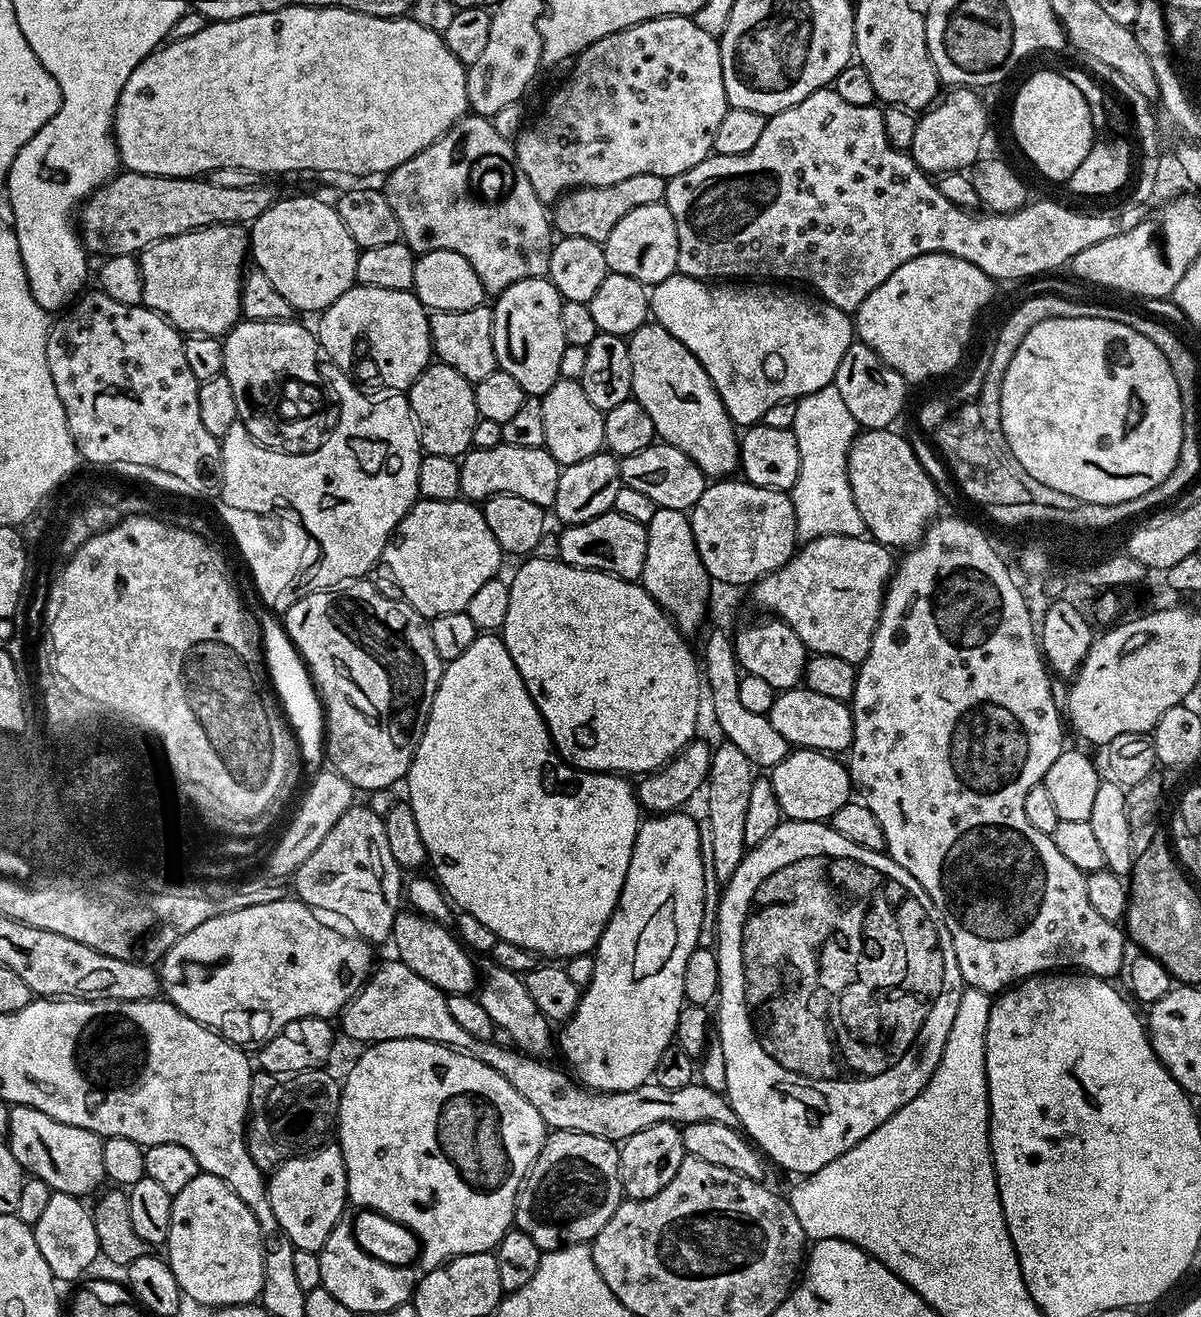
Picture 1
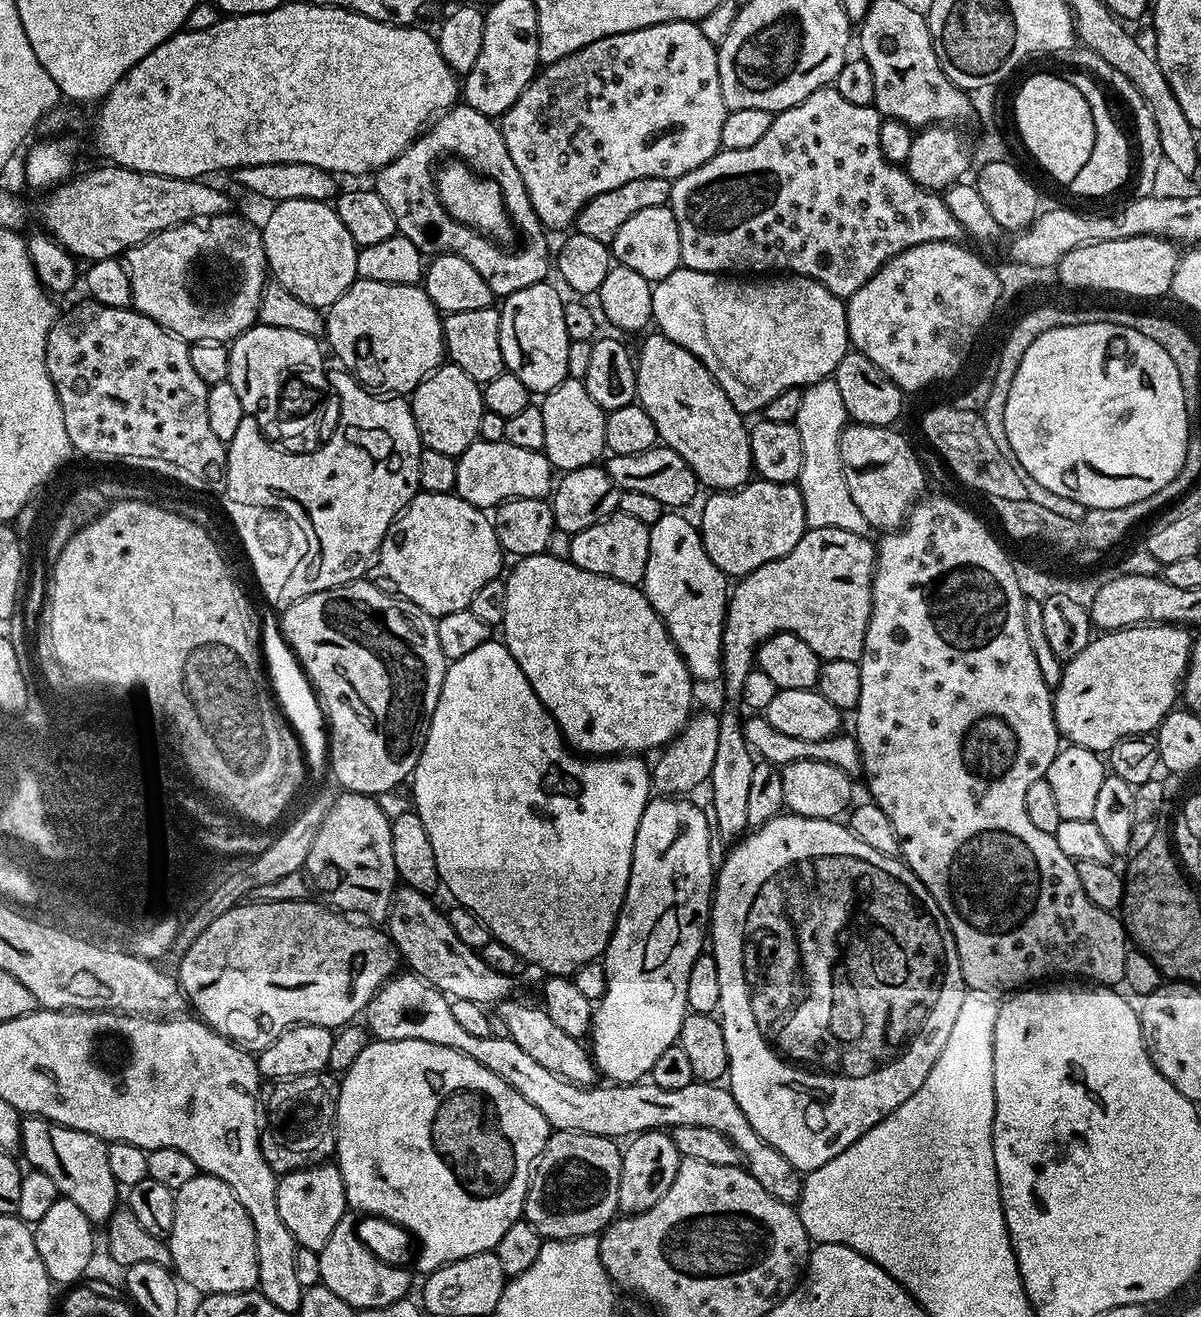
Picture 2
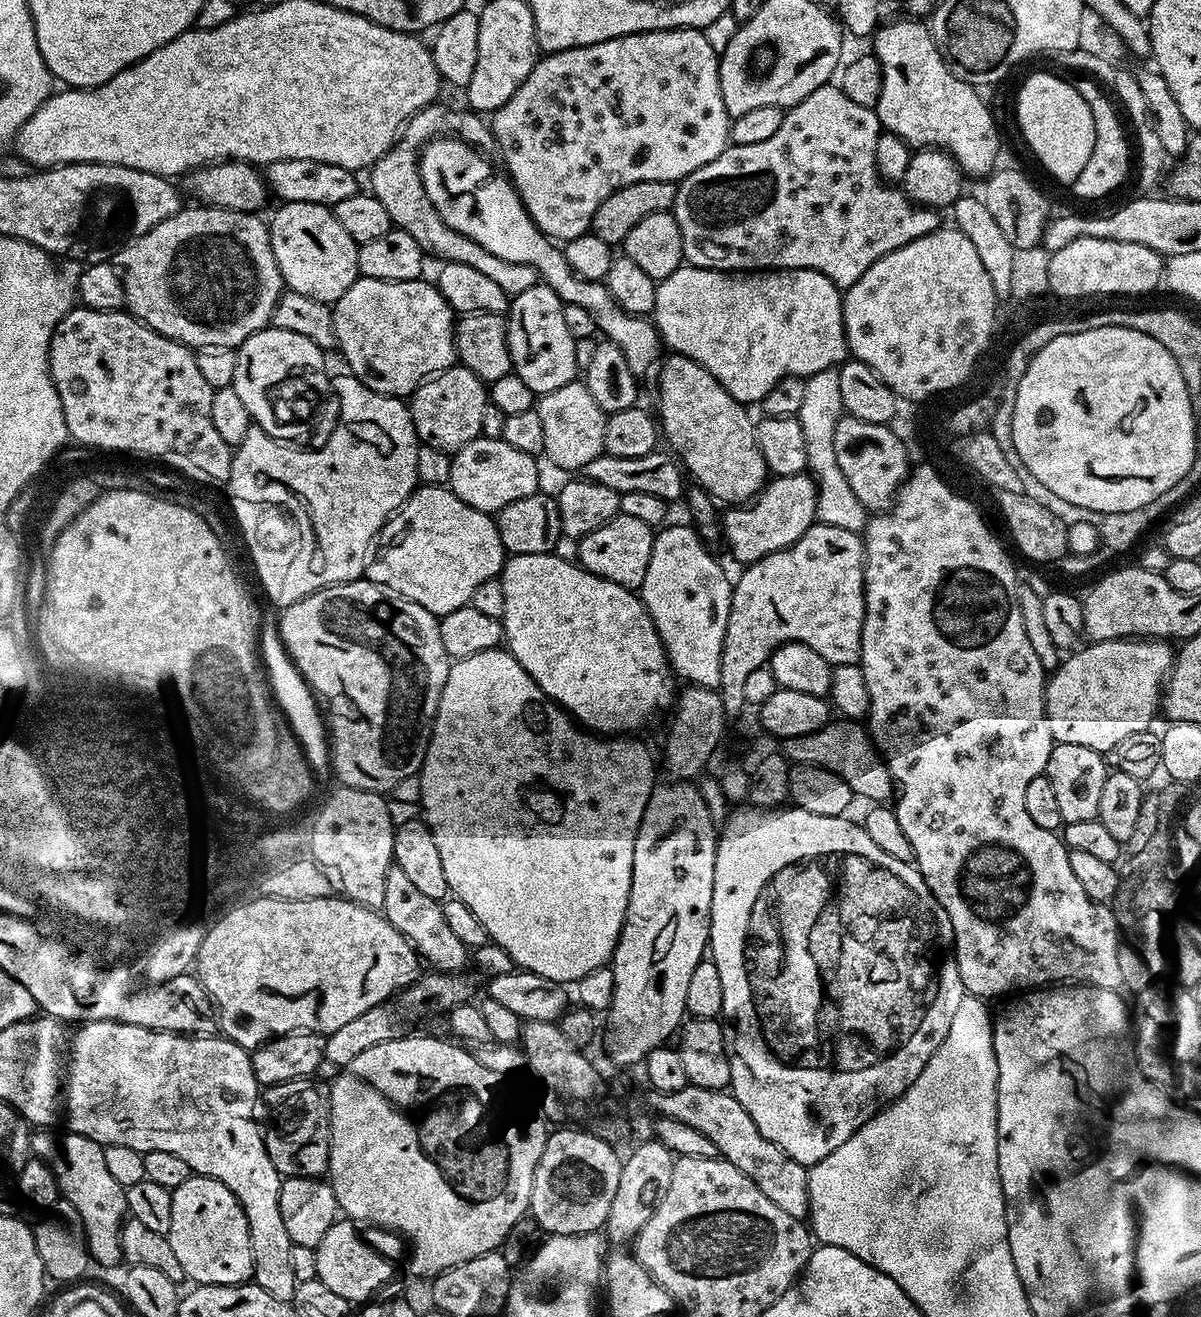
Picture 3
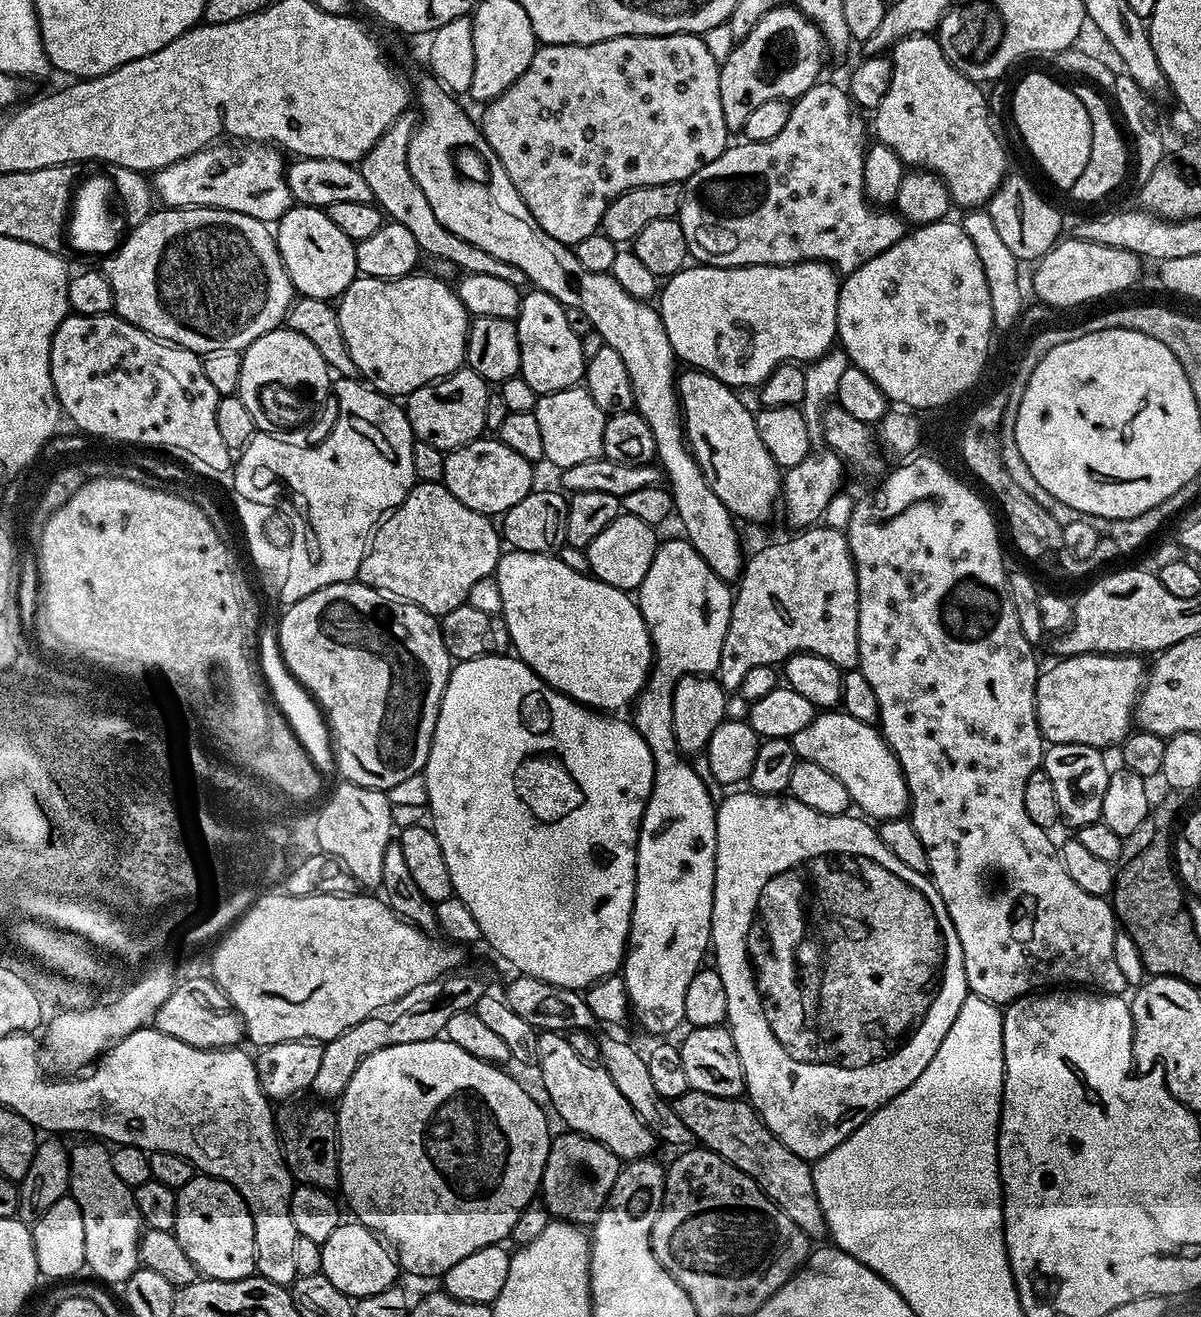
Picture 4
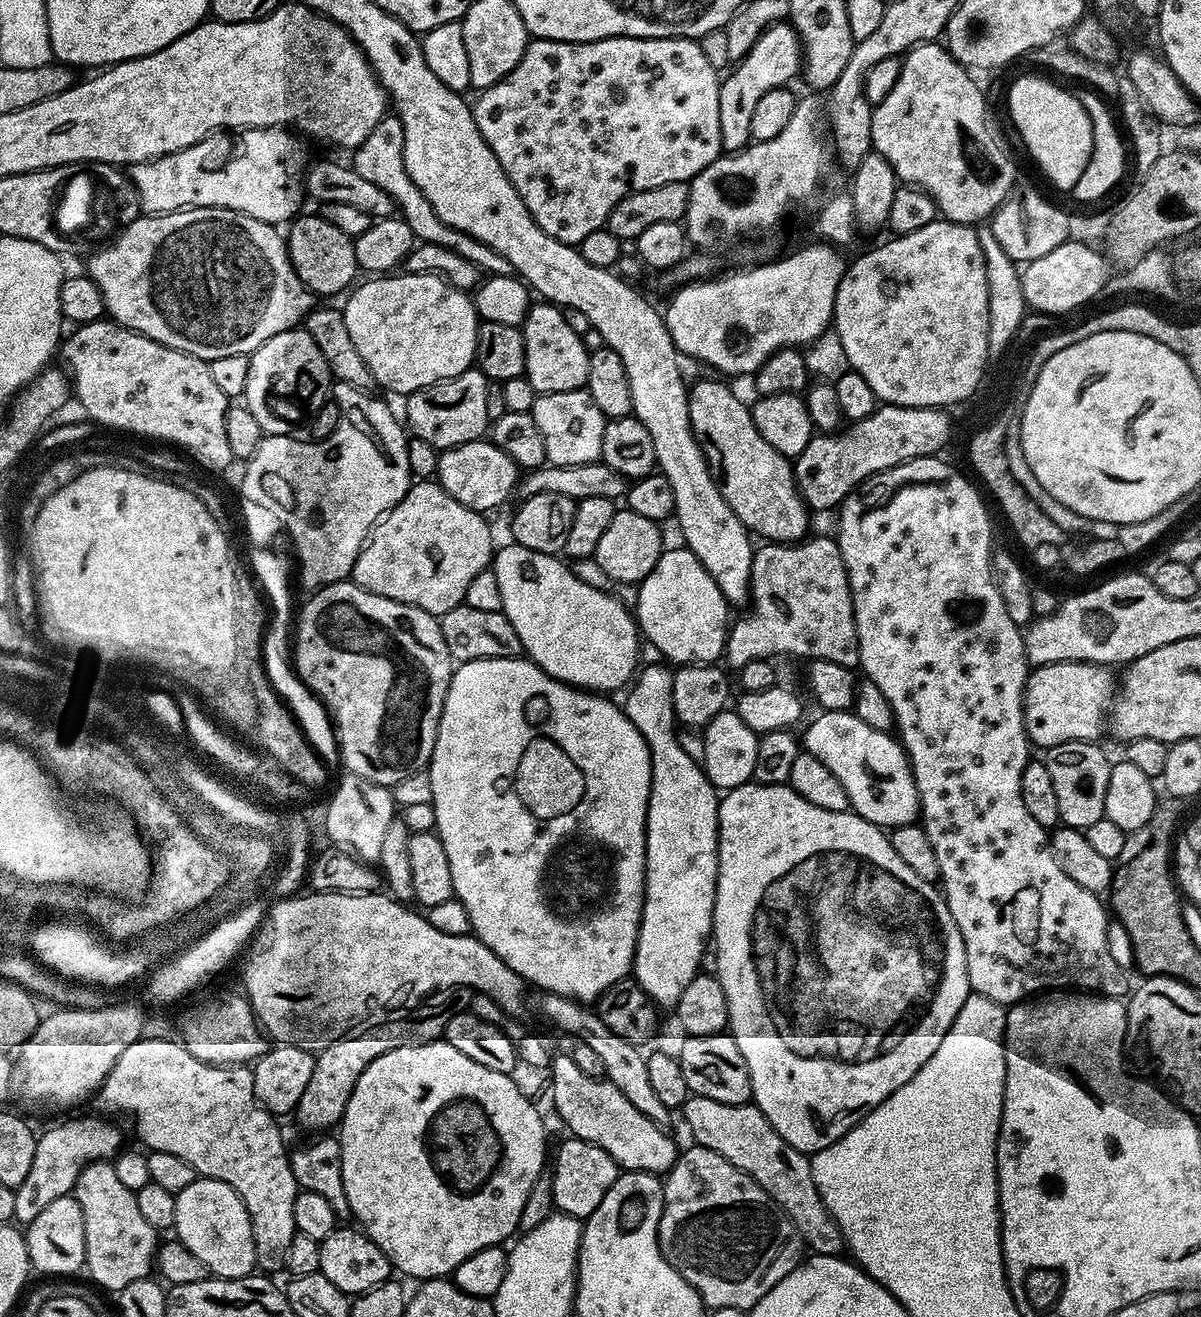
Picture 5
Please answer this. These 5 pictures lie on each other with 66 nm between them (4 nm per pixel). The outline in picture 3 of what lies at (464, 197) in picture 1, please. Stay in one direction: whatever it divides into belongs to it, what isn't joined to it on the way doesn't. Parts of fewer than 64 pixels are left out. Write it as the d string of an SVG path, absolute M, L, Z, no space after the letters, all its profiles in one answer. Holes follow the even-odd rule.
M428 104L410 117L407 124L400 129L396 141L367 169L367 187L378 198L378 202L382 202L382 207L386 214L390 214L393 225L406 230L406 234L410 234L410 238L414 238L414 242L418 242L418 246L422 246L422 250L429 257L437 256L437 261L440 262L470 266L473 270L488 275L497 286L502 286L502 290L510 298L522 294L522 290L530 290L530 286L538 283L536 271L518 262L506 262L506 258L498 258L490 254L490 250L482 250L482 246L466 238L466 234L450 230L450 226L442 222L438 210L434 210L430 198L426 198L426 186L422 186L420 173L420 152L430 141L446 135L465 140L473 146L493 143L489 121L481 113L471 110L459 112L456 108L443 108L442 104Z

